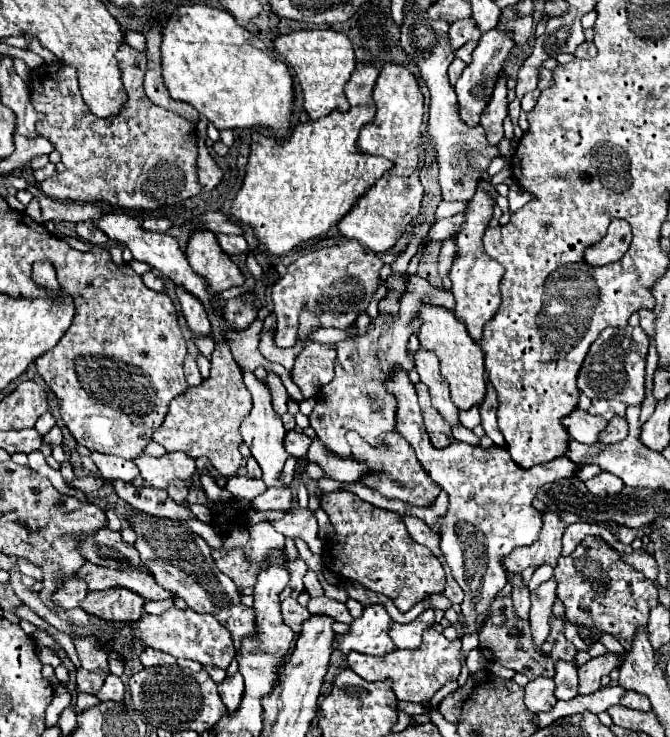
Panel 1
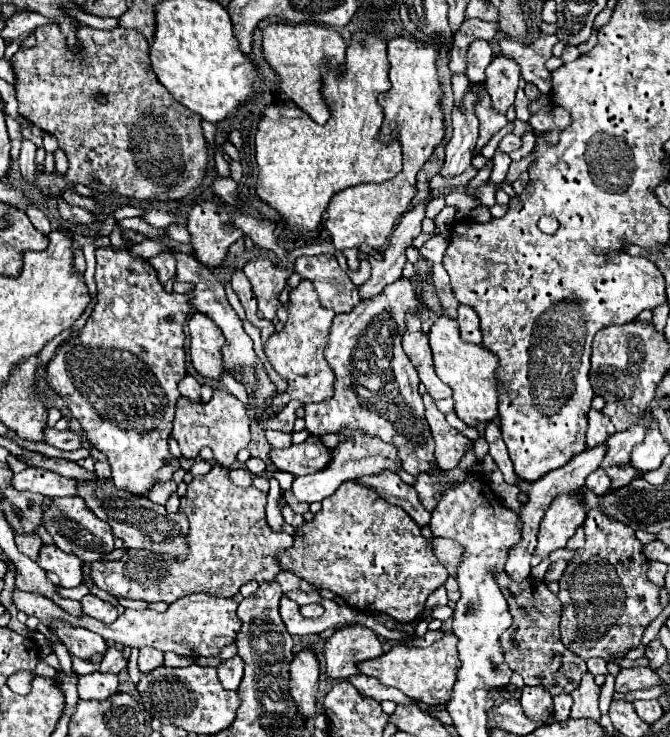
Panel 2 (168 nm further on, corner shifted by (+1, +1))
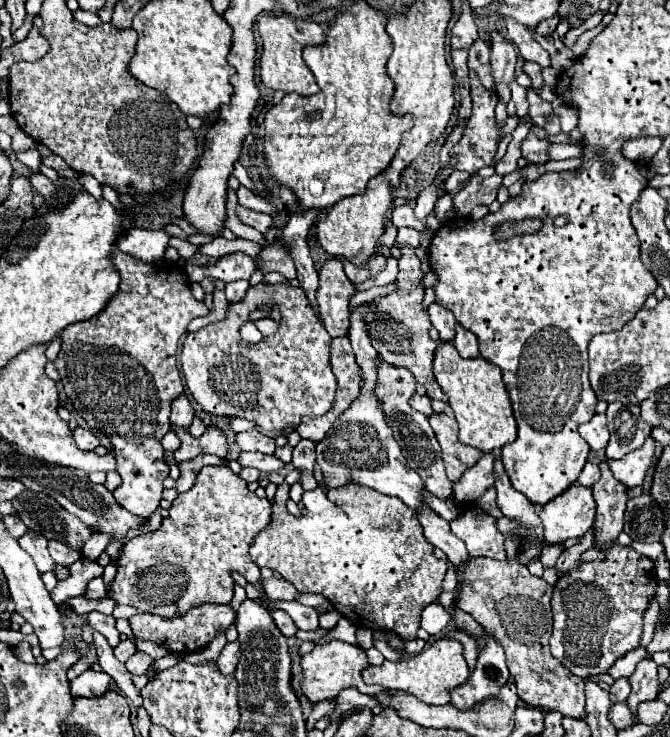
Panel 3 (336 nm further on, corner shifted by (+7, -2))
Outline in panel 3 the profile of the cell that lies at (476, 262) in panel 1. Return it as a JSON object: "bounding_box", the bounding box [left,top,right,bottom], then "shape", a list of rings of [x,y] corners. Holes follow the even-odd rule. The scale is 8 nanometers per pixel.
{"bounding_box":[453,325,479,359],"shape":[[[457,325],[457,335],[455,335],[455,339],[453,339],[453,345],[457,347],[457,351],[459,351],[465,359],[475,359],[475,357],[479,357],[477,337],[471,335],[471,331],[463,329],[461,325]]]}

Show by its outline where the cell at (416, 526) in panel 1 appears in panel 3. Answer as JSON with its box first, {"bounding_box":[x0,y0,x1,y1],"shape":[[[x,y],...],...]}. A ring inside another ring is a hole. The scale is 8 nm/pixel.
{"bounding_box":[457,557,587,719],"shape":[[[471,557],[471,561],[459,569],[457,605],[461,607],[461,603],[469,603],[467,609],[471,617],[475,617],[475,621],[479,621],[479,625],[483,625],[483,629],[487,629],[487,633],[491,633],[503,645],[505,655],[507,655],[507,667],[509,667],[509,673],[515,677],[519,697],[533,707],[555,709],[563,717],[585,719],[587,711],[585,711],[583,679],[569,673],[569,669],[563,669],[561,661],[555,661],[555,657],[551,657],[551,651],[549,651],[549,637],[553,629],[553,617],[551,617],[551,605],[549,605],[551,593],[553,593],[551,585],[547,585],[539,577],[533,577],[517,561],[495,561],[487,557]]]}

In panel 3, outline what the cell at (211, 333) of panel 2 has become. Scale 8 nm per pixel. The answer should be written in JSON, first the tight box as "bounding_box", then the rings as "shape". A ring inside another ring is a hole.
{"bounding_box":[181,283,337,431],"shape":[[[259,283],[255,287],[249,287],[245,297],[237,303],[229,305],[227,317],[209,323],[207,327],[199,329],[197,333],[189,333],[183,343],[183,353],[181,353],[181,369],[185,373],[187,387],[193,395],[193,399],[203,407],[205,413],[217,415],[217,417],[241,417],[255,421],[263,431],[271,429],[285,429],[285,427],[297,427],[303,417],[321,417],[331,409],[337,381],[331,371],[329,363],[329,345],[331,345],[331,335],[325,331],[323,323],[313,313],[313,307],[309,305],[309,299],[305,297],[301,287],[293,287],[287,283],[279,285],[269,285],[269,283]],[[261,305],[267,307],[279,307],[281,313],[281,323],[271,337],[263,337],[257,345],[255,343],[245,343],[241,341],[239,329],[249,321],[249,313],[257,311]]]}

